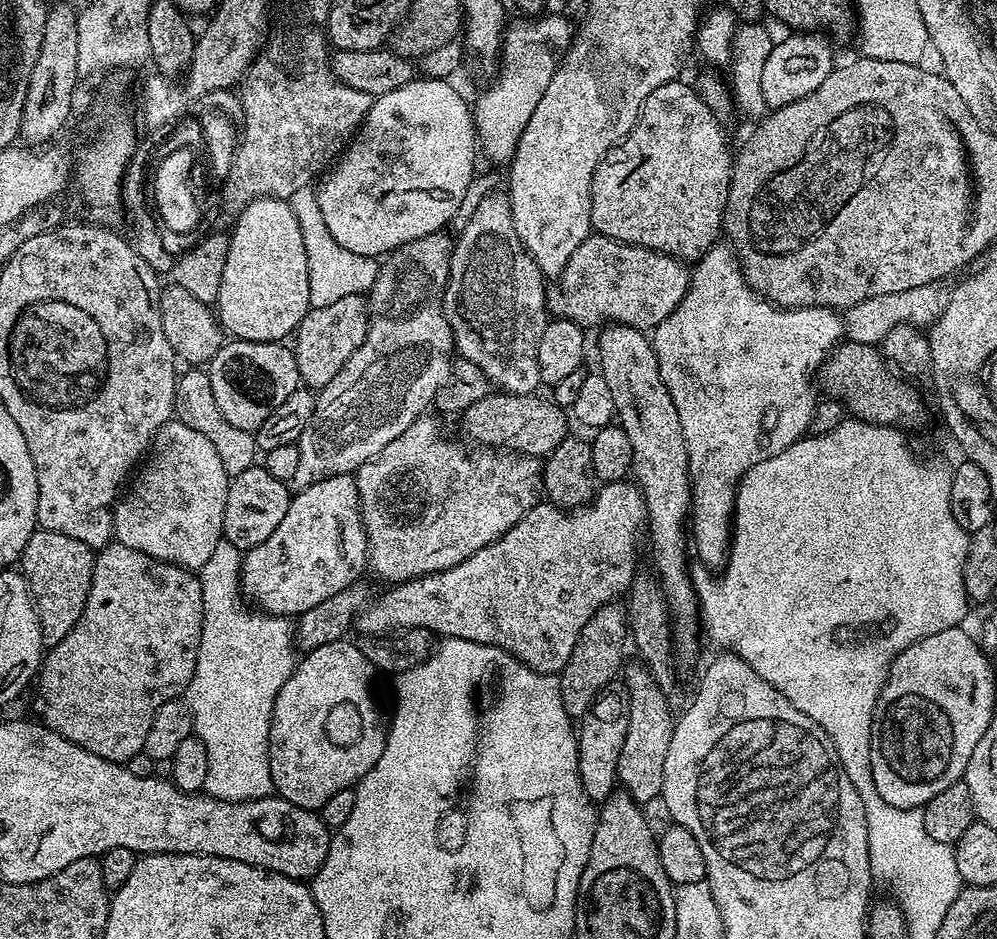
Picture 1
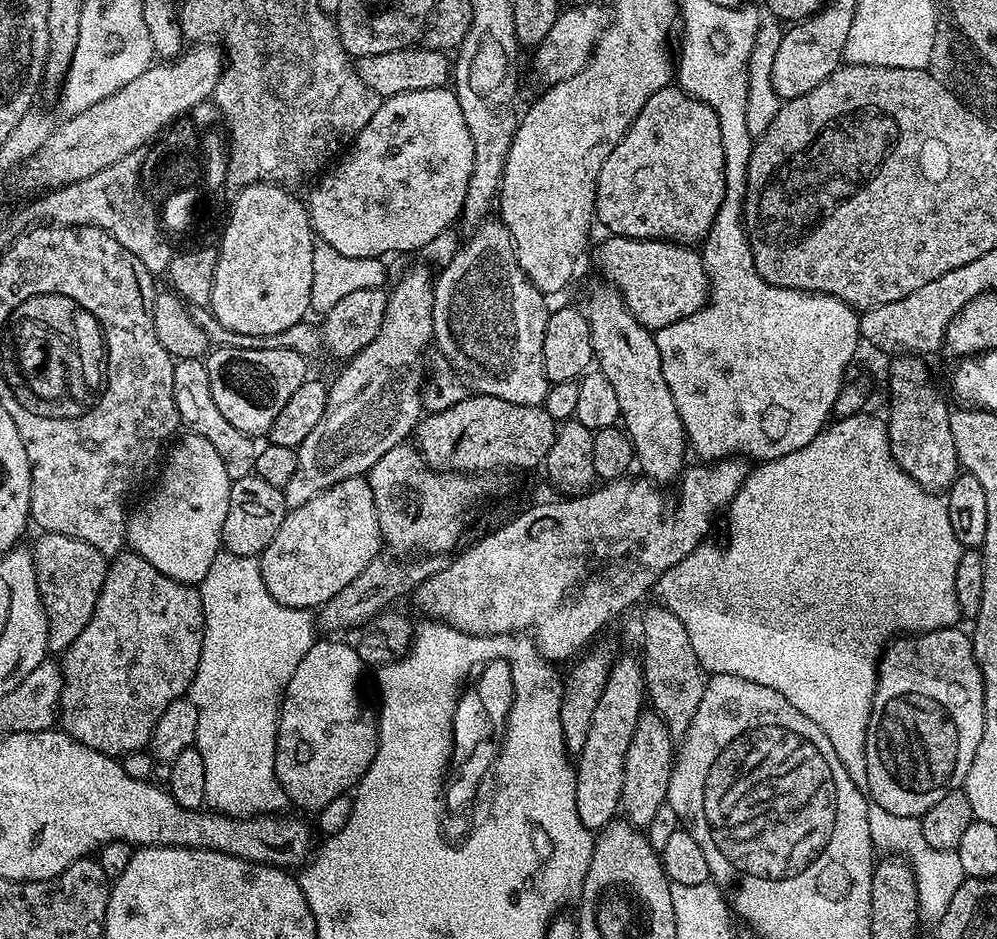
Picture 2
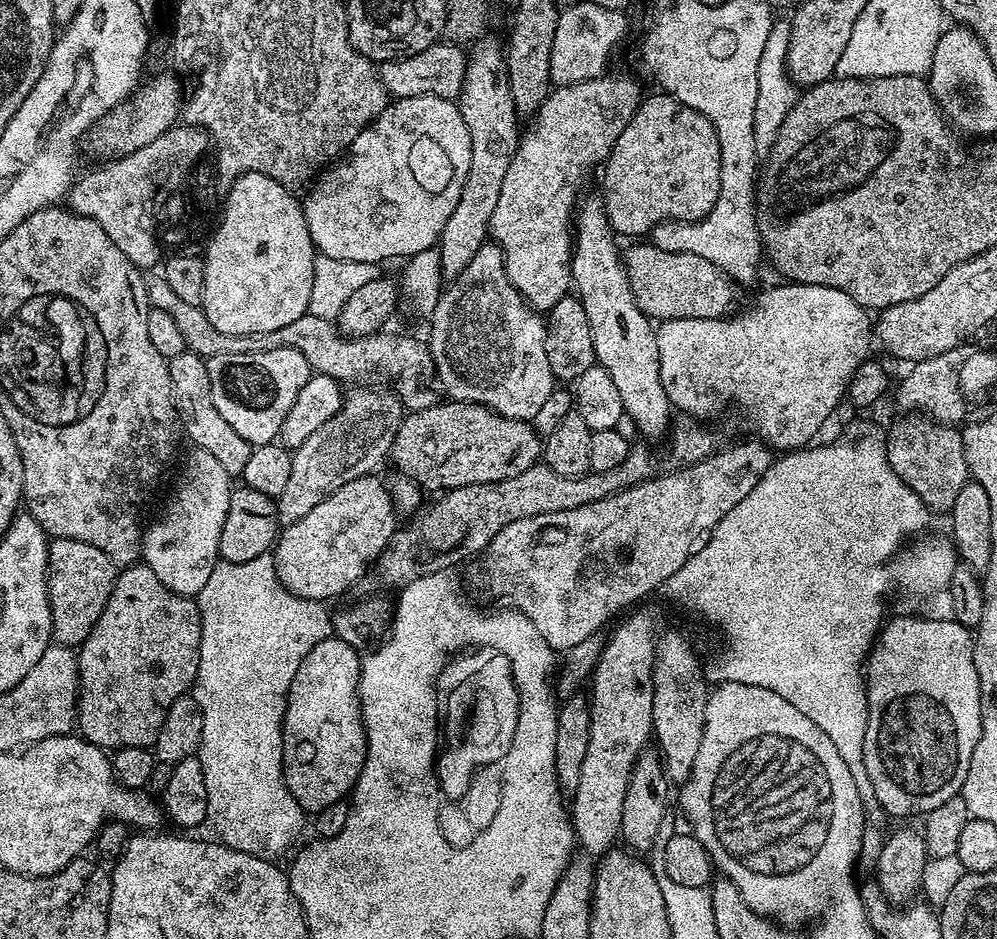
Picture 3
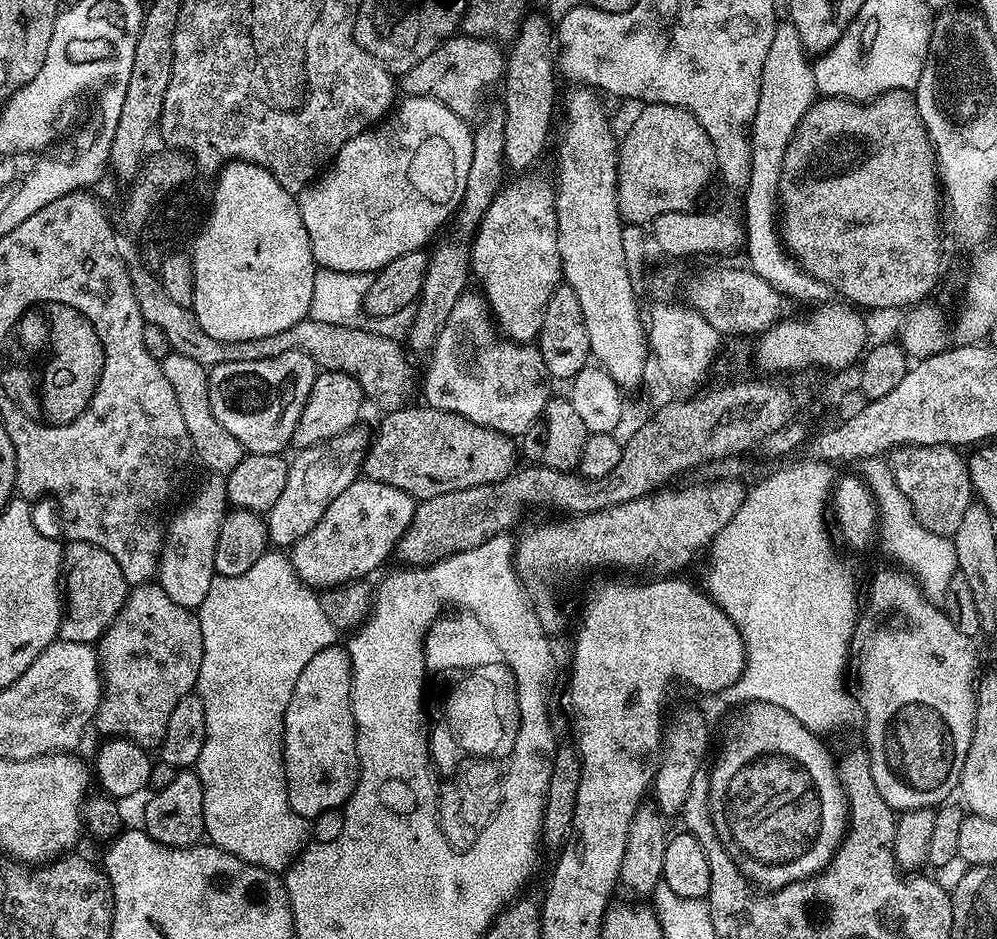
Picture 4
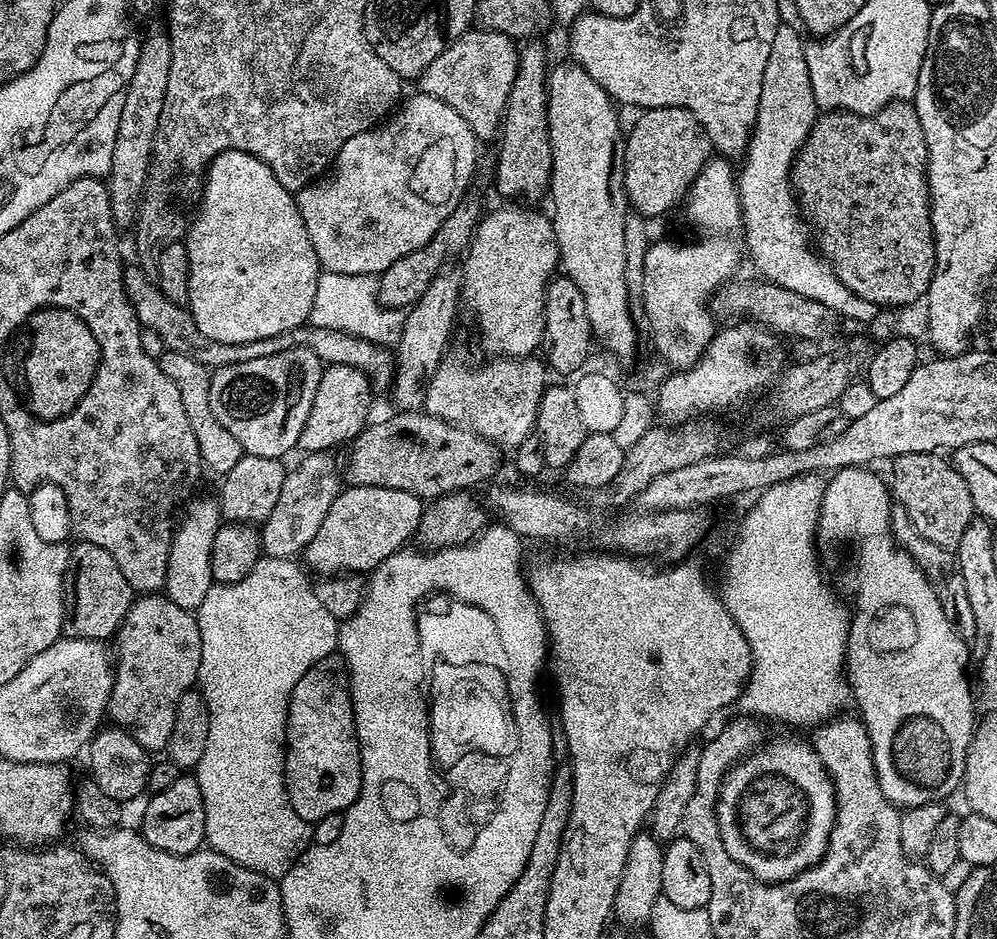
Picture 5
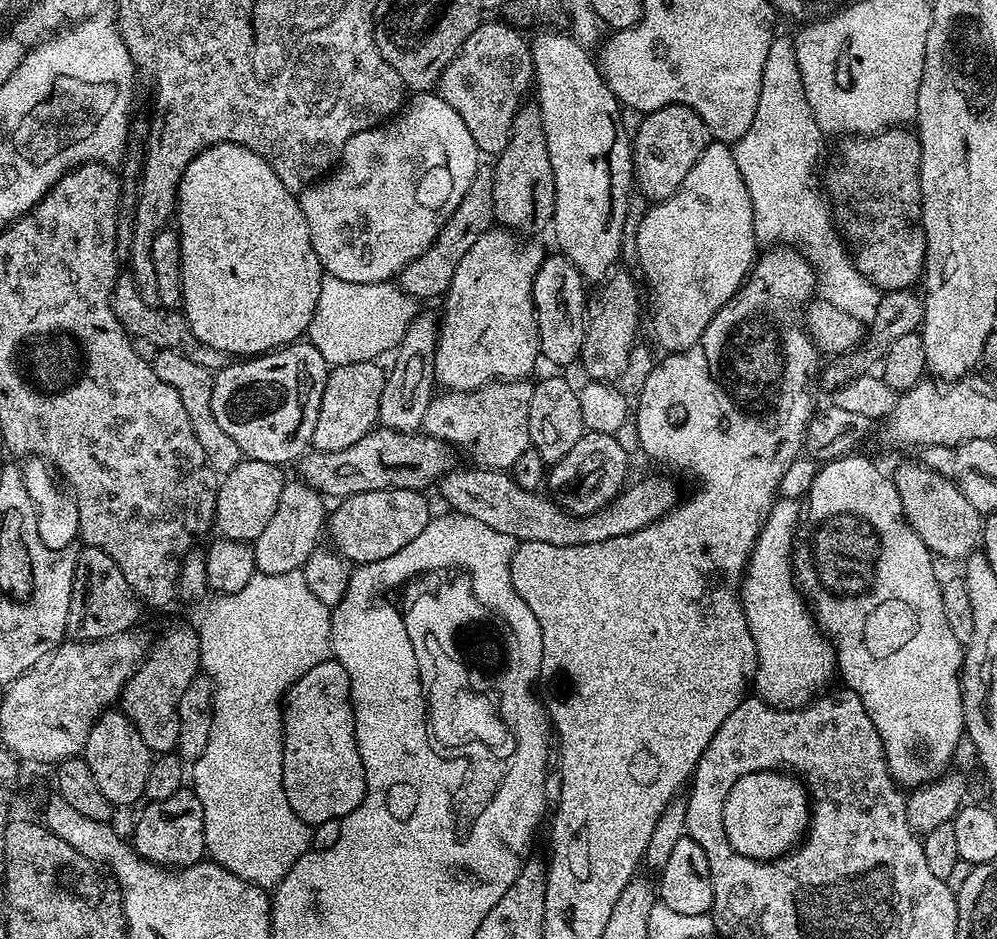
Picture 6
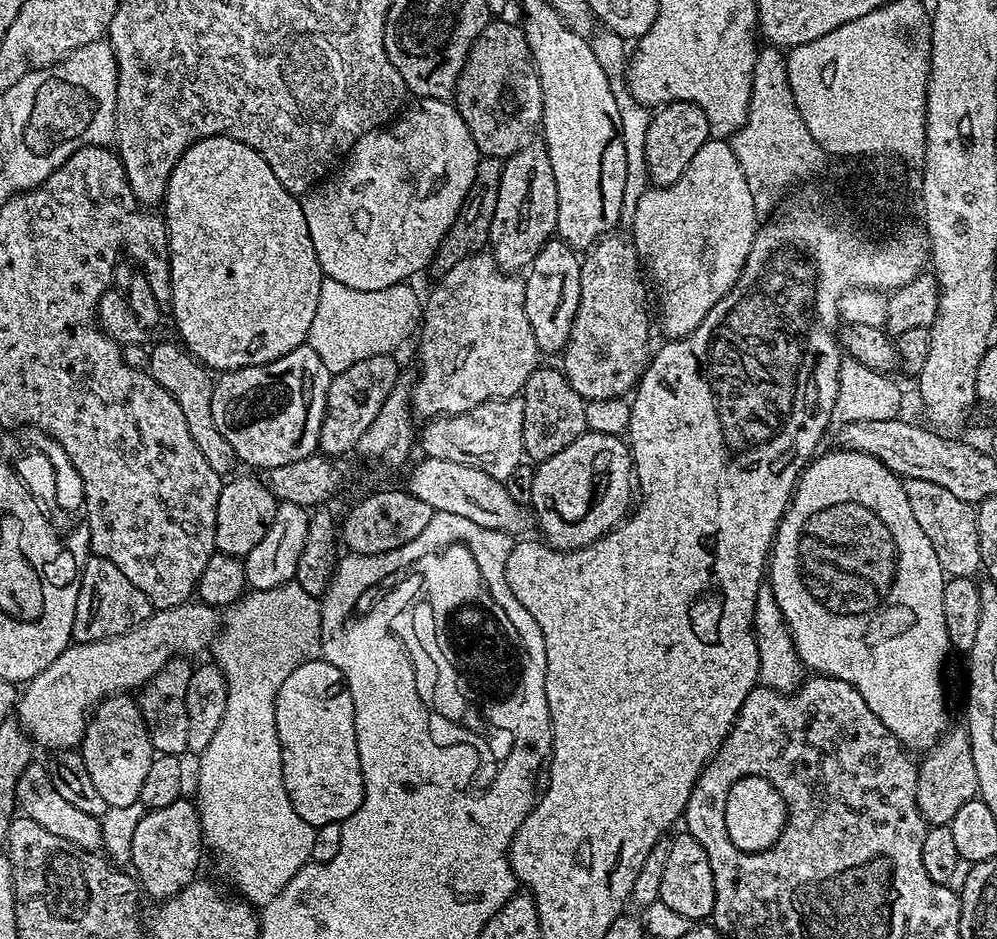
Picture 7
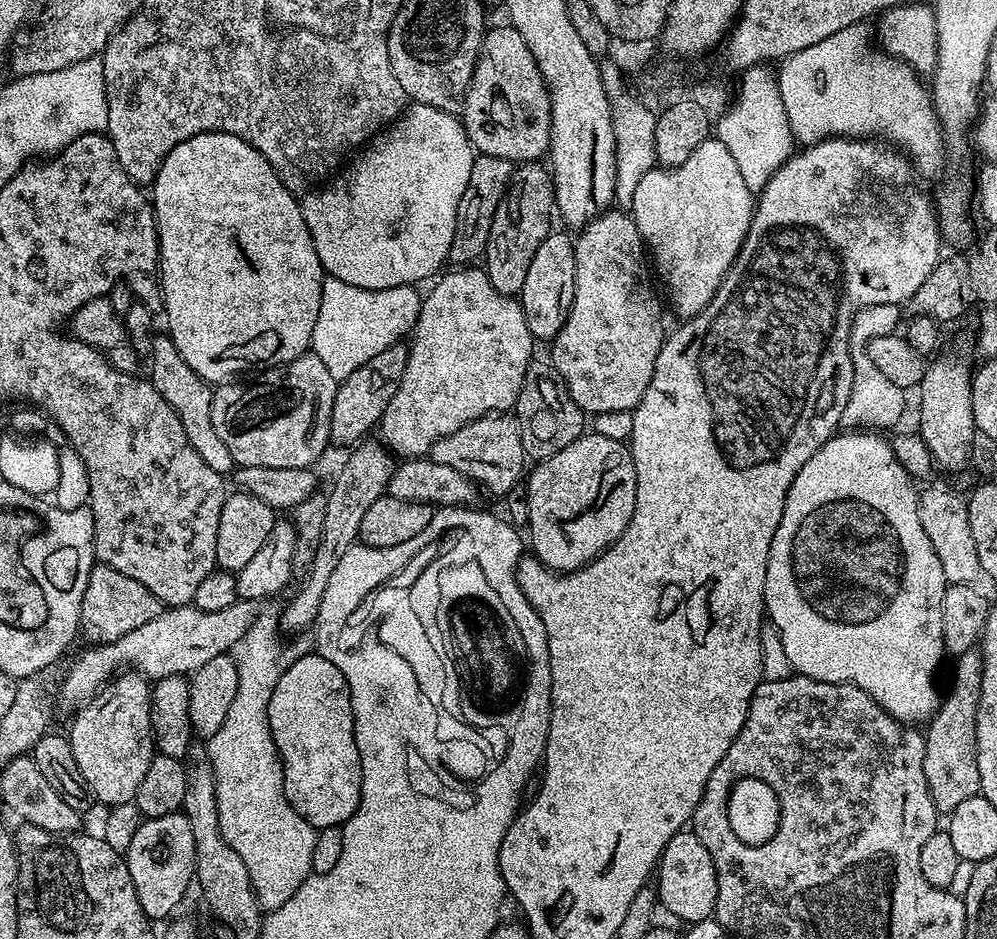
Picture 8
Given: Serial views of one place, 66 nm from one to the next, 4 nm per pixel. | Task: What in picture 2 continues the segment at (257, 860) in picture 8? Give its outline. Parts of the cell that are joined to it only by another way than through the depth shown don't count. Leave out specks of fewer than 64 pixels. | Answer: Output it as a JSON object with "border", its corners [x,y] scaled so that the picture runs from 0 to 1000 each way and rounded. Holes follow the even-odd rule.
{"border":[[[221,587],[211,599],[211,607],[207,607],[207,616],[201,623],[201,640],[205,651],[205,683],[203,684],[203,696],[199,705],[199,714],[193,723],[191,743],[199,756],[199,782],[195,796],[203,803],[203,813],[207,816],[207,856],[210,862],[219,864],[229,869],[244,871],[246,869],[277,867],[286,864],[291,853],[286,846],[282,834],[279,833],[277,820],[277,783],[281,772],[281,754],[285,743],[287,731],[291,722],[299,711],[299,707],[306,700],[307,693],[313,688],[319,677],[317,660],[310,649],[283,645],[282,642],[271,633],[267,620],[263,620],[263,607],[261,597],[255,592],[240,592]]]}

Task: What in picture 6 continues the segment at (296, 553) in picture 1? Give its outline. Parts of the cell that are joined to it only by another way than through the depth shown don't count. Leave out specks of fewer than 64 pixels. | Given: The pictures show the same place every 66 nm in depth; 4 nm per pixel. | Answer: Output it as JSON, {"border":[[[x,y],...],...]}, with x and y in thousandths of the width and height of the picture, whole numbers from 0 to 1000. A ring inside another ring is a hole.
{"border":[[[388,520],[346,528],[327,554],[328,570],[333,570],[332,583],[354,602],[379,599],[399,590],[407,577],[415,577],[431,553],[429,532],[416,520]]]}

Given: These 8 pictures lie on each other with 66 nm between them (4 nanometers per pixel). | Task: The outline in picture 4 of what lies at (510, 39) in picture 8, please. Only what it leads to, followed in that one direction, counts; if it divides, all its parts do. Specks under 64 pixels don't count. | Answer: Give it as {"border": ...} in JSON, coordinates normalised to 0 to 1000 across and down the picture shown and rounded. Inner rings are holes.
{"border":[[[458,36],[449,43],[443,44],[435,58],[427,58],[419,70],[415,70],[407,78],[404,78],[399,85],[399,94],[406,103],[430,102],[432,106],[442,106],[452,119],[469,126],[477,115],[485,94],[489,93],[495,85],[501,86],[508,76],[508,60],[503,48],[492,43],[476,43],[473,38]]]}

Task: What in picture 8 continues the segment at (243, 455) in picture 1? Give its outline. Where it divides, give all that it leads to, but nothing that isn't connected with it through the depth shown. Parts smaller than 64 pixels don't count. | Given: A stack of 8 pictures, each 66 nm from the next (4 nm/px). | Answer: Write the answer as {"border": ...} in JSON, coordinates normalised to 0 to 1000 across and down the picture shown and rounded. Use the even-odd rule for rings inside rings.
{"border":[[[156,356],[152,359],[152,397],[150,404],[152,410],[171,428],[175,441],[179,441],[179,449],[183,449],[183,458],[187,458],[187,466],[191,466],[191,475],[199,479],[199,488],[211,496],[219,506],[228,508],[234,502],[233,485],[227,471],[219,466],[219,458],[215,458],[215,445],[213,444],[213,420],[214,410],[204,405],[191,390],[187,390],[187,381],[179,377],[179,368],[175,368],[172,358]]]}

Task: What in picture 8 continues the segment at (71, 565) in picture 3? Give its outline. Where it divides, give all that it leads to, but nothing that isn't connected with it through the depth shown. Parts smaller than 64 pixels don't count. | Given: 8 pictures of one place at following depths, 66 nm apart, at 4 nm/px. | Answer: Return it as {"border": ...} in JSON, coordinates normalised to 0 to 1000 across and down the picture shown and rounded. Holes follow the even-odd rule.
{"border":[[[99,599],[93,600],[86,628],[82,633],[82,650],[80,651],[79,676],[88,681],[89,687],[113,686],[118,679],[130,675],[130,671],[138,671],[138,667],[146,667],[150,658],[158,658],[162,644],[158,637],[142,620],[134,620],[134,616],[126,616],[126,611],[118,611],[110,603]]]}

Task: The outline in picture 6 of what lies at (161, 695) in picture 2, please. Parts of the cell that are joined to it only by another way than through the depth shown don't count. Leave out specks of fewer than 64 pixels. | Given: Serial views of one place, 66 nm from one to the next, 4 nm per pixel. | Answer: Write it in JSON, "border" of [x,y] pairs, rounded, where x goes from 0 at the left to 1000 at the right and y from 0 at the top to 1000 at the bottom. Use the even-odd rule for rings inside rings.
{"border":[[[173,669],[164,673],[149,689],[136,717],[124,728],[118,747],[119,757],[142,782],[142,790],[154,803],[173,803],[177,801],[179,790],[179,747],[187,731],[202,715],[201,678],[198,670]]]}

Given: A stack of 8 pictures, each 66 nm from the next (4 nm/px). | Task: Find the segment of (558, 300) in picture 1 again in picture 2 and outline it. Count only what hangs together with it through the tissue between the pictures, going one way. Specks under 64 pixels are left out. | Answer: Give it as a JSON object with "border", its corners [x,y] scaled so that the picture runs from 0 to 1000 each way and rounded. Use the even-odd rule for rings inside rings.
{"border":[[[611,250],[598,268],[598,281],[609,300],[621,312],[626,325],[636,334],[645,349],[657,351],[667,349],[684,339],[701,332],[710,322],[710,293],[706,286],[706,274],[697,263],[671,258],[669,256],[641,256],[627,251]]]}

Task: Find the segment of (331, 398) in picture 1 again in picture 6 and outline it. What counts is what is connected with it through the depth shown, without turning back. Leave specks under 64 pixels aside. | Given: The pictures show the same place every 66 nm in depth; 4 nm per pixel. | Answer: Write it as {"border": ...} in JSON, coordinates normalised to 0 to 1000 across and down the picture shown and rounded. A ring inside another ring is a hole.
{"border":[[[304,513],[286,514],[283,530],[279,530],[279,543],[275,543],[275,552],[259,569],[253,579],[253,589],[258,610],[263,612],[285,611],[288,608],[304,606],[307,594],[319,583],[317,575],[327,562],[326,529]]]}

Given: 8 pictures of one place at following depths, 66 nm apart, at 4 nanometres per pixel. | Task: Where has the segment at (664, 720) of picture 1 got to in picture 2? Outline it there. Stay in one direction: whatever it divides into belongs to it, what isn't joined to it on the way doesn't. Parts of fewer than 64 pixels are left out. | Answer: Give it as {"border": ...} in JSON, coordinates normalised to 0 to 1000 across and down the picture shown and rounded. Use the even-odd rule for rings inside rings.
{"border":[[[647,756],[640,765],[640,773],[636,773],[636,786],[632,788],[632,799],[628,799],[626,808],[626,832],[622,847],[622,859],[631,878],[643,884],[658,873],[658,864],[667,859],[676,808],[676,785],[664,769],[660,759]]]}

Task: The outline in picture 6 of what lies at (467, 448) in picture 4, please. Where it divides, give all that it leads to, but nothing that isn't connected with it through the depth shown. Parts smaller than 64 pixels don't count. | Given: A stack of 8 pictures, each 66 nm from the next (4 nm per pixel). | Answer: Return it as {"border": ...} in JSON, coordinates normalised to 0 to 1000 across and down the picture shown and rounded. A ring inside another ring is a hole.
{"border":[[[374,458],[359,466],[355,475],[347,475],[347,479],[326,482],[316,479],[306,481],[299,491],[300,510],[329,530],[332,528],[344,530],[388,520],[429,522],[429,519],[432,515],[434,519],[446,503],[454,502],[453,485],[455,485],[454,478],[434,464]]]}

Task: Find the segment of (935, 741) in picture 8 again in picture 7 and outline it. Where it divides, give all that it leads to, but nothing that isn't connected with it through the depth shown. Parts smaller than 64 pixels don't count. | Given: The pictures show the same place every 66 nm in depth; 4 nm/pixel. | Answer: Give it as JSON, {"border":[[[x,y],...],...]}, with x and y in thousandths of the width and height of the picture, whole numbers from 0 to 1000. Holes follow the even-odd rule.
{"border":[[[956,774],[944,784],[943,789],[926,804],[919,823],[919,849],[921,863],[928,878],[954,879],[957,867],[969,858],[969,854],[980,851],[981,820],[977,820],[977,803],[973,799],[970,774]]]}

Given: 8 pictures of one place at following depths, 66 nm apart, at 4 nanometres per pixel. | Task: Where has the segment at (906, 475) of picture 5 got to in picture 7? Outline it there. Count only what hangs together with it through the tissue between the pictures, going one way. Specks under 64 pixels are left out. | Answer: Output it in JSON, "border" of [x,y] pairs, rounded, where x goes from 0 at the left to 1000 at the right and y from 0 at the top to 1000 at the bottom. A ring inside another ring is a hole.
{"border":[[[925,509],[908,510],[907,521],[917,553],[921,560],[925,560],[925,569],[933,573],[933,581],[937,581],[937,590],[941,590],[941,599],[947,610],[952,614],[978,614],[984,608],[979,541],[953,526],[949,518],[940,518],[938,513],[929,513]]]}

